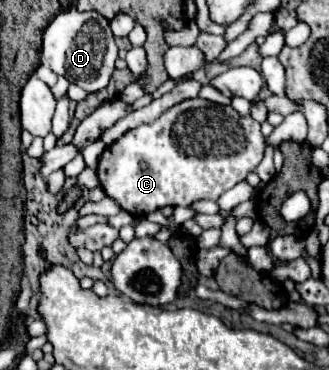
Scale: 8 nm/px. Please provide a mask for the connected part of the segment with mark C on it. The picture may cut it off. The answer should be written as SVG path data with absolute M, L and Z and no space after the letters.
M191 98L163 112L155 122L141 124L105 148L99 158L99 184L131 216L145 216L165 206L191 206L197 200L219 200L223 192L245 180L263 160L265 138L261 124L241 116L233 106L221 106L203 98Z

